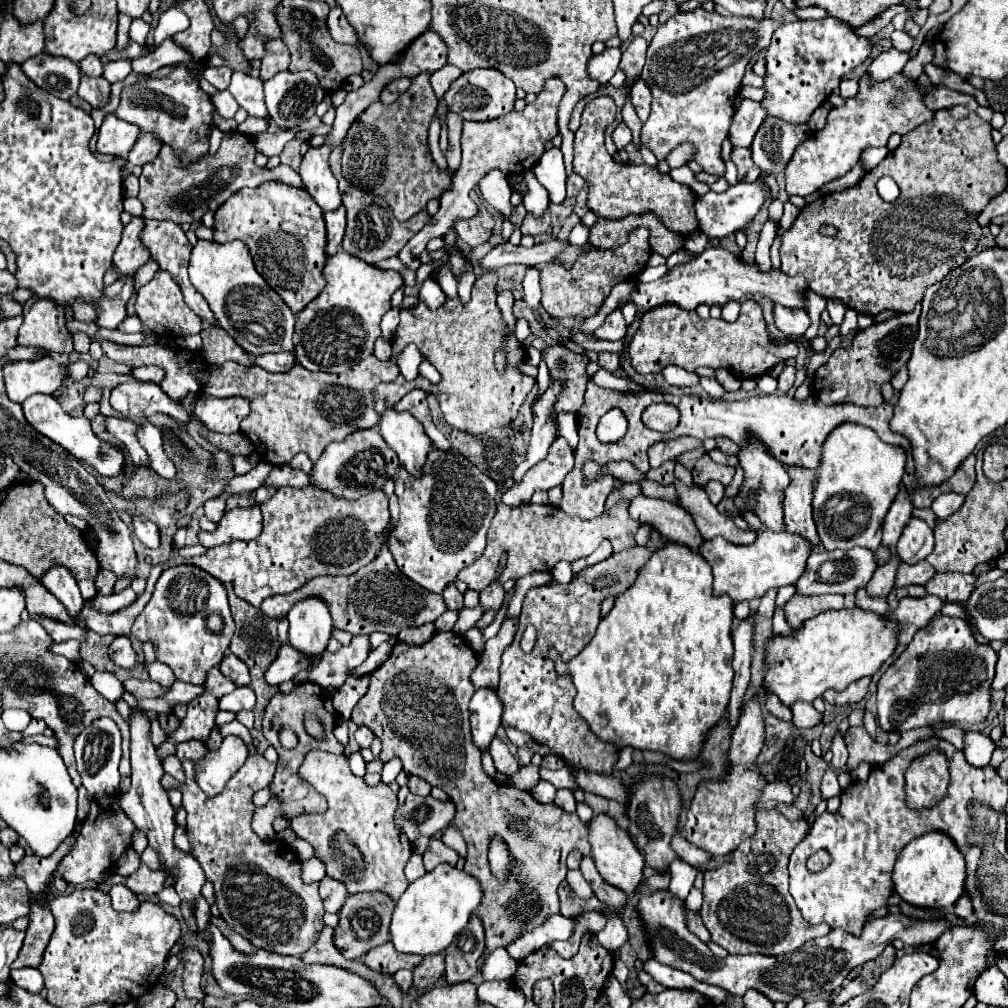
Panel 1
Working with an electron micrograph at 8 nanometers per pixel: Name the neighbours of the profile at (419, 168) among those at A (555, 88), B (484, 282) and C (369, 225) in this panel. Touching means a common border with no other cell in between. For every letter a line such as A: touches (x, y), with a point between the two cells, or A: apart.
A: touches (451, 186)
B: apart
C: touches (371, 192)

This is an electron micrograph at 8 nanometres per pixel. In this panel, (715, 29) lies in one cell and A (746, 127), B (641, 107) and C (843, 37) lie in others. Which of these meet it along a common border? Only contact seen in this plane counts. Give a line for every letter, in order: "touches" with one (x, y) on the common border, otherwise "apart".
A: touches (731, 123)
B: touches (651, 98)
C: touches (772, 35)

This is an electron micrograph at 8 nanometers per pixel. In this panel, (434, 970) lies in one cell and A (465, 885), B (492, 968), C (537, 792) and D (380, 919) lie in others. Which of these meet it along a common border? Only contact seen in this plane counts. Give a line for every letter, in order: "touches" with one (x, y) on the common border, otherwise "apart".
A: touches (433, 953)
B: apart
C: apart
D: apart

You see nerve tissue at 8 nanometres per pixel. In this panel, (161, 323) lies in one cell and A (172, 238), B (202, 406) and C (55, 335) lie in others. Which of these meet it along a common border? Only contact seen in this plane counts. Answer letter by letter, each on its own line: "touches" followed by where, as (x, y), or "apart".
A: touches (181, 292)
B: apart
C: apart

